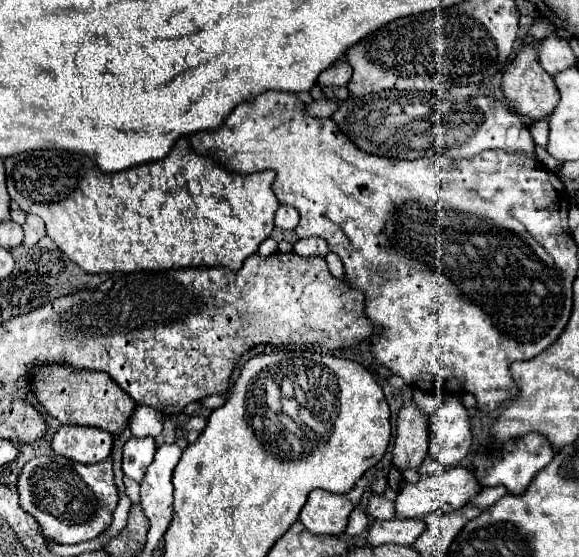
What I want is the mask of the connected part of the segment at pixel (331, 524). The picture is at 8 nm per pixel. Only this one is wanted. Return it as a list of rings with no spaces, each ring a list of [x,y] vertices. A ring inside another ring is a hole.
[[[378,468],[366,472],[366,476],[344,494],[332,494],[328,490],[312,490],[308,500],[300,512],[300,522],[312,534],[342,534],[346,530],[346,522],[350,512],[358,506],[362,494],[378,476]]]

